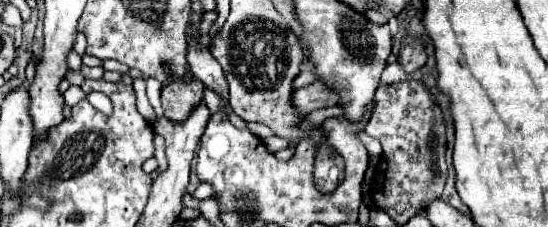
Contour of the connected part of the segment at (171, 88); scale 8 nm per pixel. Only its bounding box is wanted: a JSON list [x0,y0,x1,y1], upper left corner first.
[160,67,204,121]

